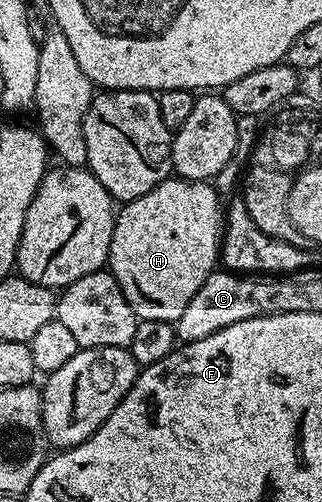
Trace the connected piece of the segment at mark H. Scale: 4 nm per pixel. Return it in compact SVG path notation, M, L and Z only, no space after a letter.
M168 178L136 200L128 200L118 209L111 239L109 270L117 278L129 306L140 320L174 322L185 314L193 294L209 274L216 271L221 256L221 197L214 183L205 180Z

